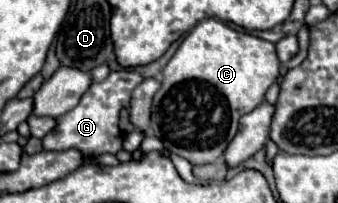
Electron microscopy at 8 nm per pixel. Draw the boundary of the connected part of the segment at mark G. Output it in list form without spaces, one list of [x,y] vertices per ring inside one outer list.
[[[118,70],[110,72],[106,80],[94,82],[90,90],[82,96],[80,104],[70,112],[56,118],[56,130],[48,132],[42,138],[44,150],[80,150],[86,156],[98,156],[104,152],[116,154],[122,150],[122,134],[118,128],[118,114],[122,108],[130,106],[132,90],[142,82],[142,76],[136,70]]]

